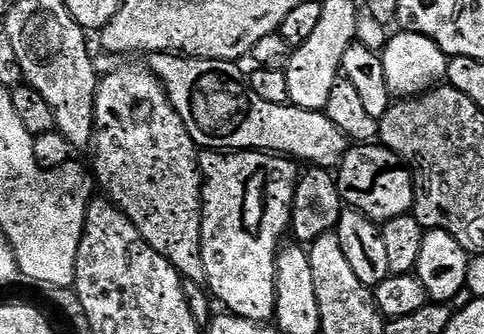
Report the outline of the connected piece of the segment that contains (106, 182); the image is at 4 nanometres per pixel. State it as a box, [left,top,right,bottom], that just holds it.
[90,65,204,282]

